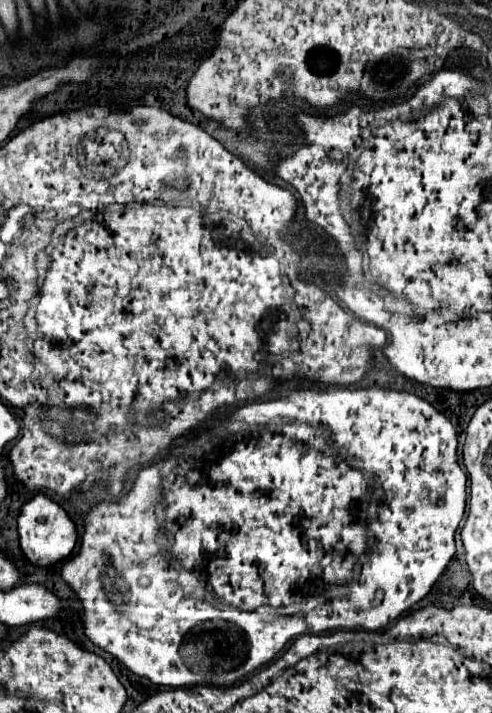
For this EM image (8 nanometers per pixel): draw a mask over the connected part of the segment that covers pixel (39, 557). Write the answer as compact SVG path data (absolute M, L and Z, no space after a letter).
M37 494L21 508L19 540L21 540L23 554L27 556L27 560L33 566L49 568L49 566L55 566L57 562L65 560L73 552L73 548L77 544L77 530L75 530L75 524L71 522L71 518L67 516L67 512L59 504L55 504L45 494Z

